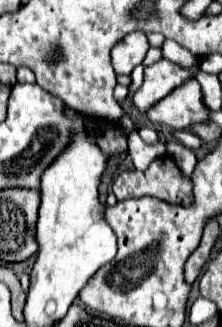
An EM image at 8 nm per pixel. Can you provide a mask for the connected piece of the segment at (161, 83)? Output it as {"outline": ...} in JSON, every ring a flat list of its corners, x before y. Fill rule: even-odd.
{"outline":[[162,59,162,61,146,67,144,83,142,83,140,91,136,91,136,95,134,95,136,107,144,113,150,105,154,105,162,97,166,97,174,87,184,83,188,77,196,75,196,71,198,71,198,67,186,71,186,69,170,63,168,59]]}

